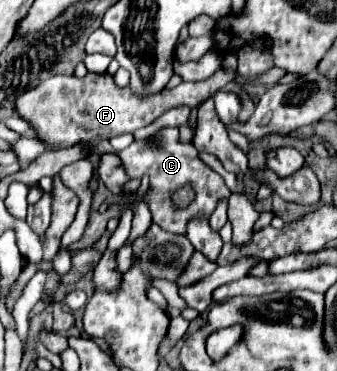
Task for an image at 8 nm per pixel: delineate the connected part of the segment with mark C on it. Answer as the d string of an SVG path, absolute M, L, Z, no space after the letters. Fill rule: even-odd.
M168 127L168 129L160 129L158 141L156 141L156 149L148 147L146 141L136 141L132 143L132 147L128 147L128 151L120 151L120 159L124 163L124 167L128 169L128 175L132 179L142 179L144 175L150 177L150 193L146 197L148 207L152 209L152 219L156 225L160 225L164 231L168 233L176 233L176 235L186 235L186 227L190 221L194 221L196 217L210 217L212 211L216 209L218 201L228 199L230 191L224 185L222 177L218 173L214 173L210 167L206 167L200 159L198 159L198 151L192 143L182 143L178 137L178 129ZM190 185L196 193L196 199L186 207L186 209L174 209L174 205L170 203L170 193L176 191L178 187Z

